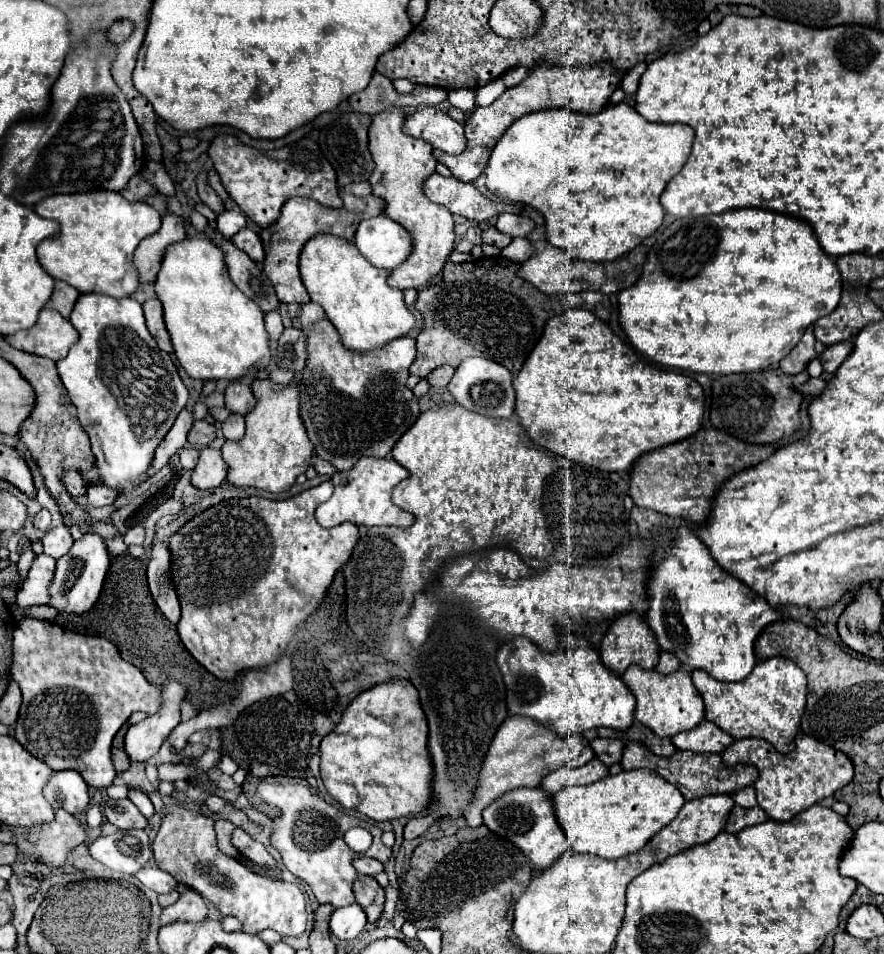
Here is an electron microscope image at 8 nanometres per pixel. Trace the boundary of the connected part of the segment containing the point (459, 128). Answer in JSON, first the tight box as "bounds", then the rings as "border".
{"bounds":[403,107,467,155],"border":[[[419,107],[405,119],[403,131],[411,137],[429,141],[435,149],[449,155],[459,155],[465,151],[467,139],[463,135],[463,125],[453,121],[439,107]]]}

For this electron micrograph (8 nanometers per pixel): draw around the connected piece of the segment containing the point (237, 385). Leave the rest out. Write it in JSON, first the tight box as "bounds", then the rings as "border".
{"bounds":[225,381,255,417],"border":[[[241,381],[229,383],[229,387],[225,389],[225,409],[229,413],[245,417],[247,413],[251,413],[253,407],[255,407],[255,397],[251,393],[251,387]]]}

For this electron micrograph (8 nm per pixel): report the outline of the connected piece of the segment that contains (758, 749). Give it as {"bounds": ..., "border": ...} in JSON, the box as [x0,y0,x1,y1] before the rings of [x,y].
{"bounds":[721,735,853,823],"border":[[[799,735],[795,751],[787,755],[779,755],[773,747],[769,747],[767,741],[739,739],[725,749],[721,759],[725,767],[731,767],[735,763],[757,767],[757,805],[767,813],[769,819],[779,823],[791,821],[797,813],[803,813],[811,805],[833,795],[837,789],[845,787],[845,783],[853,779],[853,765],[847,755],[807,735]]]}

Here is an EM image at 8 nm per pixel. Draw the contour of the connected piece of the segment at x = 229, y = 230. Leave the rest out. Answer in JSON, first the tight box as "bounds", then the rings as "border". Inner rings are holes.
{"bounds":[217,211,247,239],"border":[[[223,211],[217,217],[217,231],[227,239],[231,239],[235,233],[239,233],[245,225],[247,225],[245,217],[239,211]]]}

